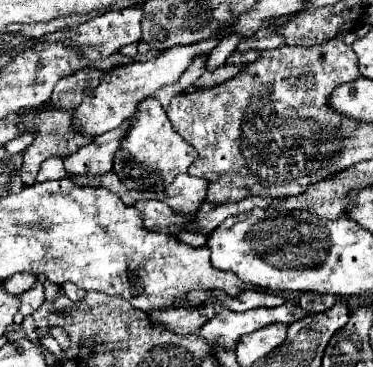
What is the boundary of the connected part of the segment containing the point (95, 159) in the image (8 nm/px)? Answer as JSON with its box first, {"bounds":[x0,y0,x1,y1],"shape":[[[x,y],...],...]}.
{"bounds":[65,119,133,175],"shape":[[[127,119],[117,129],[95,137],[87,147],[69,155],[65,159],[67,173],[69,175],[83,175],[83,173],[103,175],[103,173],[111,171],[115,151],[119,149],[119,143],[125,139],[131,125],[133,125],[133,119]]]}

